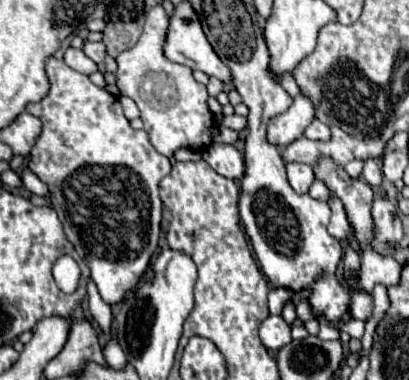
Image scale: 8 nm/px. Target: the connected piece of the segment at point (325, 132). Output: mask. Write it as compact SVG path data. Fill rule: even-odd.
M314 119L310 127L306 127L306 133L312 133L312 139L316 141L330 141L330 129L324 123L320 123L318 119Z

